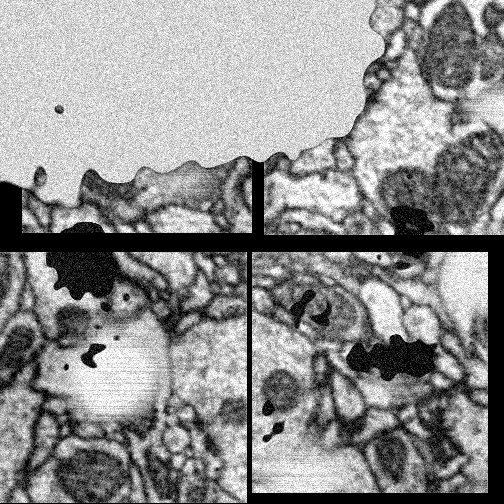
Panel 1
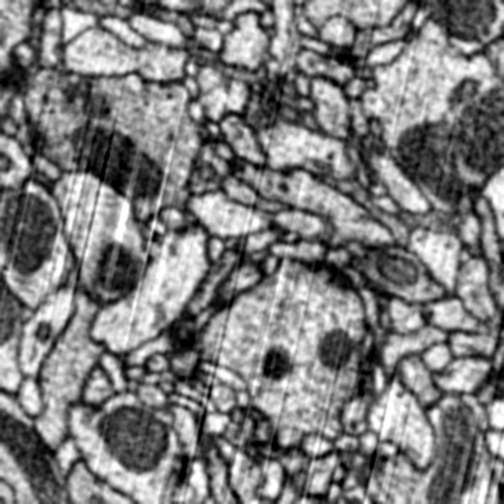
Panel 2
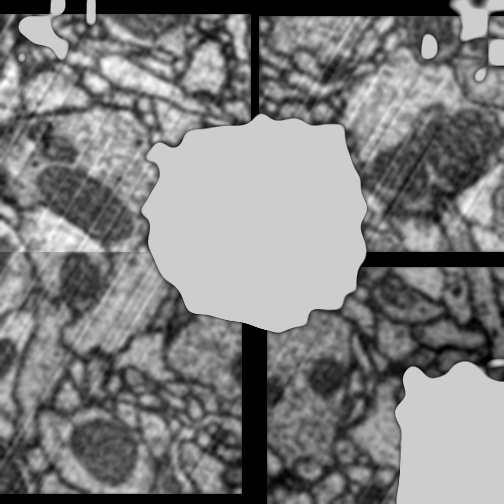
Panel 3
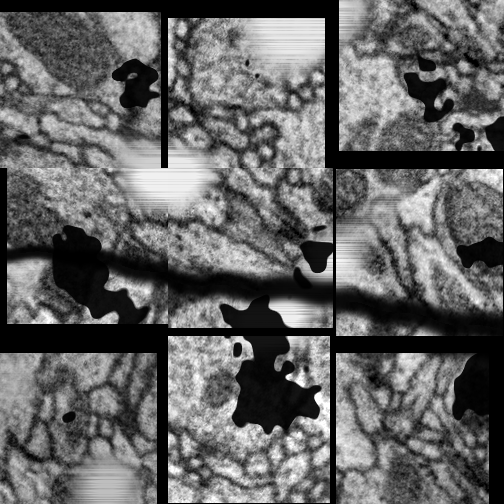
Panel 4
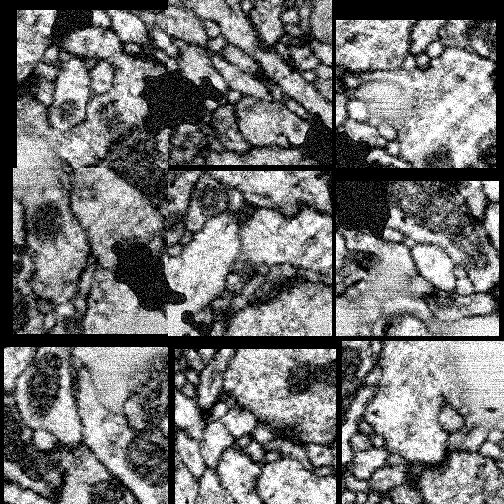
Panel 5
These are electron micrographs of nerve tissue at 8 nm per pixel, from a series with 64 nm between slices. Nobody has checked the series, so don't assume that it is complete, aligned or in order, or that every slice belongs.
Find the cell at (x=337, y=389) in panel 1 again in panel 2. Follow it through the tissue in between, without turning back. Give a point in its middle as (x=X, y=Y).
(x=416, y=379)

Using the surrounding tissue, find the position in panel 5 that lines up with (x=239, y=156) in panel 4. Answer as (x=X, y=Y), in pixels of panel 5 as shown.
(x=348, y=104)

